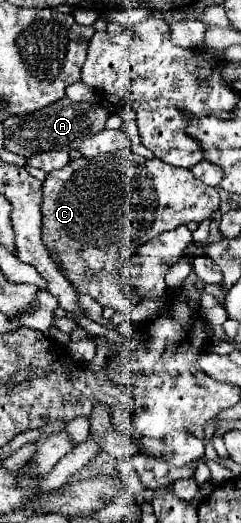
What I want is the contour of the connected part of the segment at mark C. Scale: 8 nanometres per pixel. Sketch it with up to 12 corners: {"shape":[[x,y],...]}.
{"shape":[[136,152],[42,184],[42,242],[78,292],[130,314],[138,246],[218,190]]}

